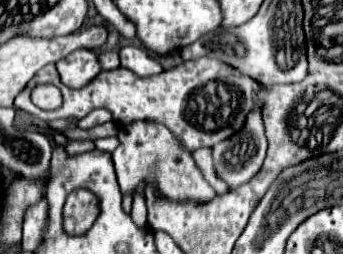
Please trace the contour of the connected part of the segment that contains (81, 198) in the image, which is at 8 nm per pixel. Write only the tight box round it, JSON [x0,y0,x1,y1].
[63,190,99,234]

